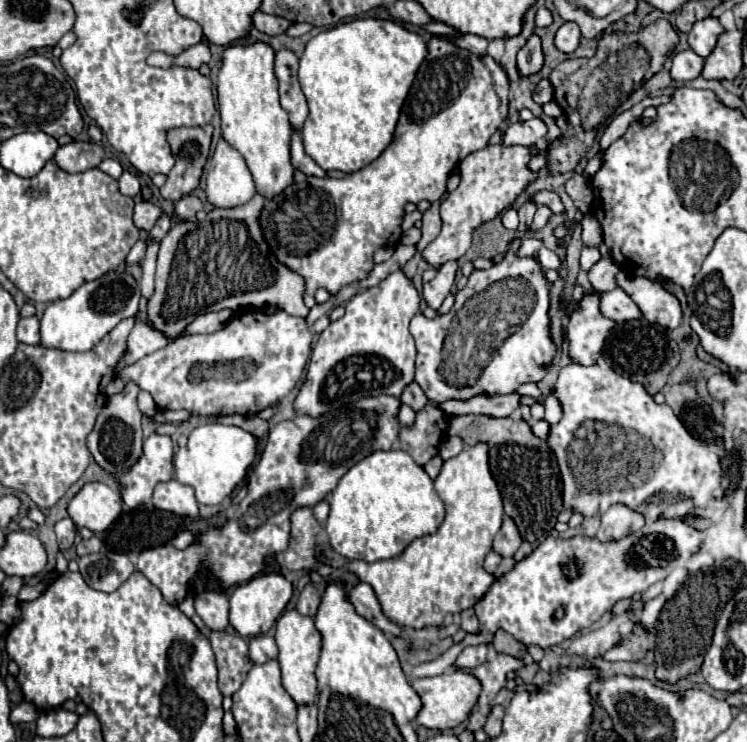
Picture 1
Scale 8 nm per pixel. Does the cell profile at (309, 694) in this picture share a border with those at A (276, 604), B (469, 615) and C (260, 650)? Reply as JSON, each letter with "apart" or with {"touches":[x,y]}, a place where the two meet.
{"A":{"touches":[278,617]},"B":"apart","C":{"touches":[276,644]}}

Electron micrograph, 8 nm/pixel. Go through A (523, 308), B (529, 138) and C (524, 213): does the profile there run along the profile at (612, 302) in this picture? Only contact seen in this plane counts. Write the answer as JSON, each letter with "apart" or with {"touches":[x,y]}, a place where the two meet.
{"A":"apart","B":"apart","C":"apart"}

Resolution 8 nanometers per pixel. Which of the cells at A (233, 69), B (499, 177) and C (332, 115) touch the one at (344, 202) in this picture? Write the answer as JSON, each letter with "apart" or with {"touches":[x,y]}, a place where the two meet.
{"A":{"touches":[280,193]},"B":{"touches":[469,154]},"C":{"touches":[398,115]}}

